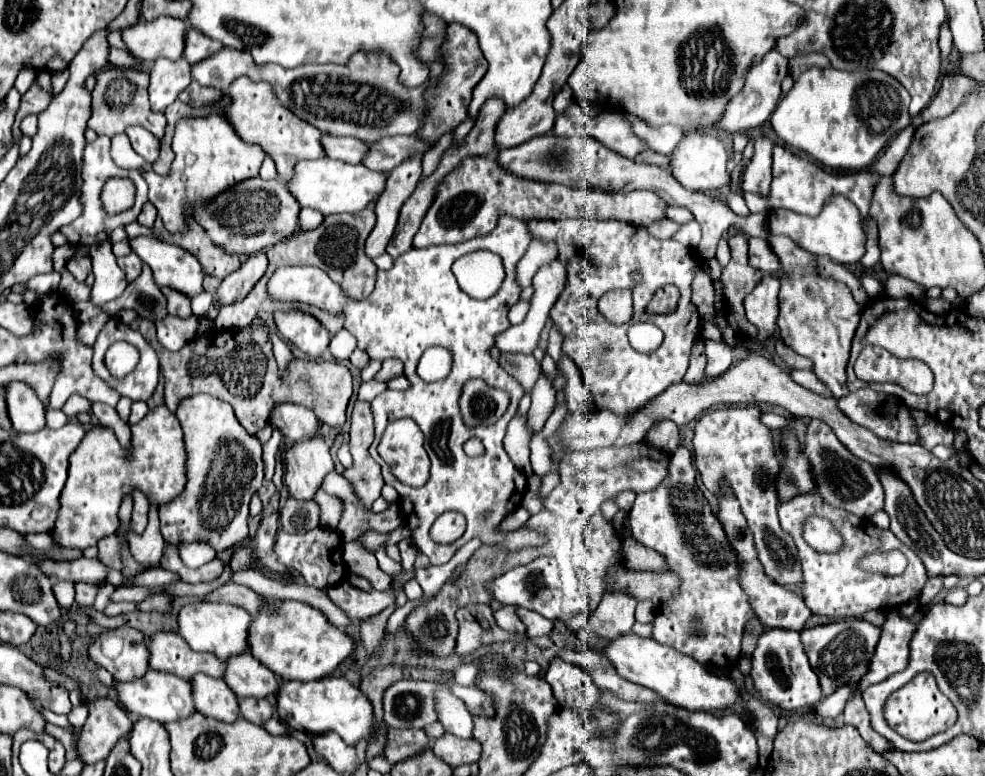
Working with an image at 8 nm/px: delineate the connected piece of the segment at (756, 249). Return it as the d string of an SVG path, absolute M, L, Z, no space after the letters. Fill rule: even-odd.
M755 237L749 239L749 263L755 269L767 273L779 271L781 267L781 261L773 255L773 249L765 243L765 239L755 239Z

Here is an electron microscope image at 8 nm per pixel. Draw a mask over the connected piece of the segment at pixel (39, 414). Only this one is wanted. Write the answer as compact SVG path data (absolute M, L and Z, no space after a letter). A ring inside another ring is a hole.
M13 381L5 385L5 391L5 403L13 431L33 433L45 427L45 407L33 387L21 381Z

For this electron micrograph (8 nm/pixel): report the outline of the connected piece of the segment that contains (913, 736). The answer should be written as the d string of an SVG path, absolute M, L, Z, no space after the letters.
M917 673L905 687L893 691L889 699L885 701L885 721L893 731L897 731L901 737L909 741L925 741L931 735L937 735L941 731L947 731L957 721L957 709L945 695L941 695L933 675L929 673Z

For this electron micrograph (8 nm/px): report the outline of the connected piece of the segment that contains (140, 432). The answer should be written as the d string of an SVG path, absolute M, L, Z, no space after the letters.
M164 404L151 409L139 423L132 425L132 448L129 450L128 457L121 449L117 437L113 435L113 429L95 425L87 431L85 439L81 441L81 447L77 447L77 451L73 451L73 455L69 457L69 479L61 493L61 511L51 535L61 547L69 547L69 549L87 549L97 545L99 539L113 535L119 529L117 511L121 505L121 497L129 493L135 485L143 487L143 493L149 495L153 505L167 503L183 491L183 485L185 485L183 435L181 435L177 417Z

